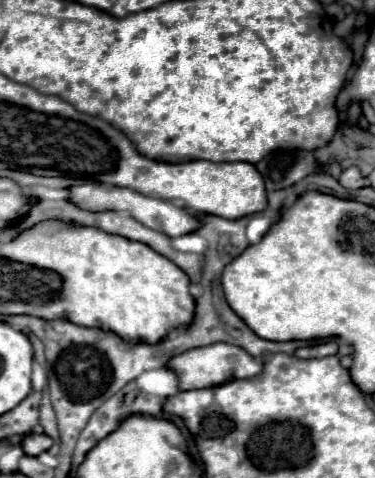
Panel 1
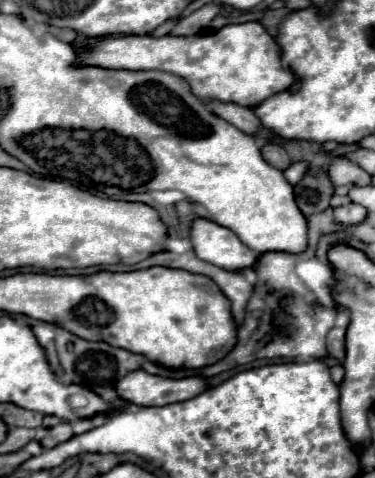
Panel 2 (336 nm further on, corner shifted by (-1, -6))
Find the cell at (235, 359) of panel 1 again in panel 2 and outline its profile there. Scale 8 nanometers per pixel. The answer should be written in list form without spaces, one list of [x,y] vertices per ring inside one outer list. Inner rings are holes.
[[[132,371],[116,383],[116,391],[122,399],[136,405],[170,405],[188,401],[200,395],[208,387],[204,377],[184,377],[184,379],[166,379],[160,375],[150,375],[146,371]]]

